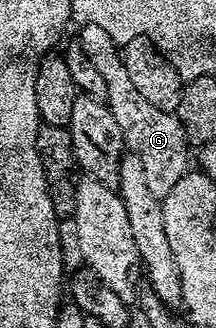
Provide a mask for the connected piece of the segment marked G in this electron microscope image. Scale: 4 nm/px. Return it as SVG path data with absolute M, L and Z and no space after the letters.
M85 24L79 30L82 31L76 34L76 40L80 44L84 56L92 64L92 68L96 68L96 72L100 72L105 86L108 87L105 103L109 106L112 116L116 116L116 124L120 124L123 143L138 157L144 168L148 192L152 192L152 196L157 198L166 198L168 192L172 192L172 187L176 185L176 180L180 180L188 172L189 166L186 165L189 164L190 153L192 153L177 113L156 108L156 104L148 104L148 100L144 100L144 96L140 96L136 84L132 84L131 78L128 77L128 68L124 68L122 63L119 43L112 36L108 36L108 32L104 32L104 28L99 28L97 24Z

